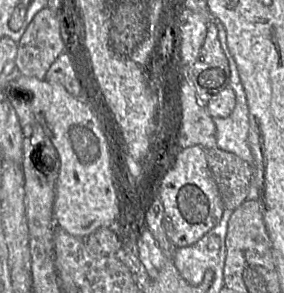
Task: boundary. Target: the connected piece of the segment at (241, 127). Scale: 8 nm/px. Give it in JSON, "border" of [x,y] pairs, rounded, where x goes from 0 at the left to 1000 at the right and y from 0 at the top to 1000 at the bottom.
{"border":[[[764,78],[764,99],[782,167],[803,198],[810,232],[806,294],[827,317],[831,352],[817,386],[803,399],[750,403],[761,437],[761,502],[835,529],[891,573],[891,601],[870,666],[870,679],[887,683],[901,655],[912,659],[912,631],[905,597],[898,594],[894,536],[873,488],[877,382],[870,338],[831,212],[799,160],[796,106],[775,78]]]}

